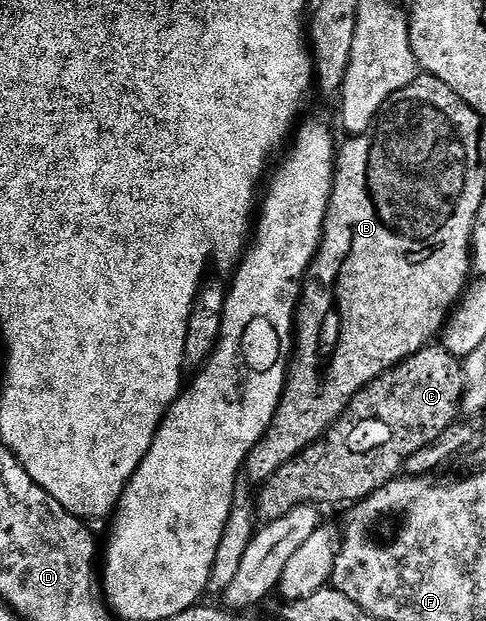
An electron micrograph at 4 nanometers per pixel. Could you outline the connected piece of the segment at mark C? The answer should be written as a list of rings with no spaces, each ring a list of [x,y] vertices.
[[[442,343],[423,345],[414,356],[408,357],[405,361],[401,361],[399,365],[394,365],[392,368],[387,369],[381,377],[375,377],[369,385],[360,389],[358,395],[348,404],[348,410],[324,432],[320,440],[303,449],[297,457],[290,459],[290,463],[278,467],[278,471],[274,471],[274,475],[270,475],[270,479],[259,486],[260,494],[257,492],[254,497],[255,516],[261,522],[267,523],[274,519],[282,519],[282,515],[286,515],[286,511],[294,511],[294,507],[299,505],[325,507],[324,505],[340,505],[343,501],[348,501],[347,503],[363,501],[365,497],[369,497],[371,493],[381,489],[388,481],[395,481],[397,477],[401,476],[406,459],[410,459],[410,455],[414,455],[414,451],[419,451],[421,447],[426,447],[426,443],[436,441],[442,435],[442,431],[446,431],[446,427],[454,424],[457,420],[456,413],[458,414],[461,410],[460,399],[463,395],[464,371],[457,354],[446,351],[446,347]]]

